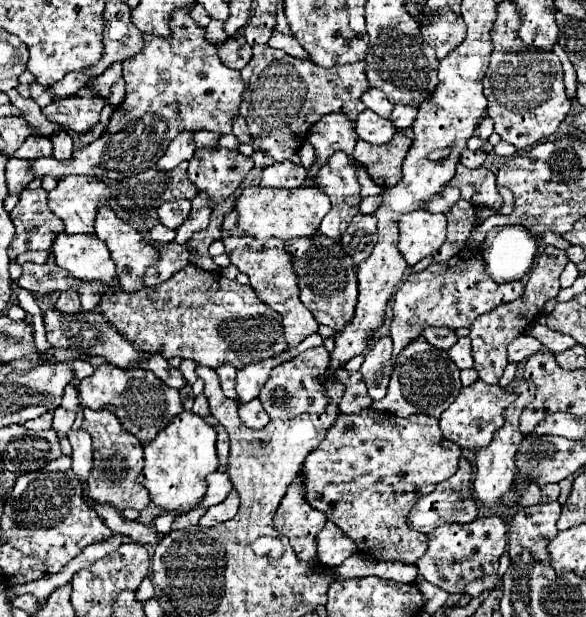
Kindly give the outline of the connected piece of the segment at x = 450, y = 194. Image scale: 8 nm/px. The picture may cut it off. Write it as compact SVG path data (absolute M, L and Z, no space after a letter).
M446 187L442 193L438 193L438 195L434 195L430 201L428 201L428 211L432 211L432 213L448 213L450 211L450 205L452 203L456 203L456 199L460 197L460 193L458 193L458 189L456 187Z

